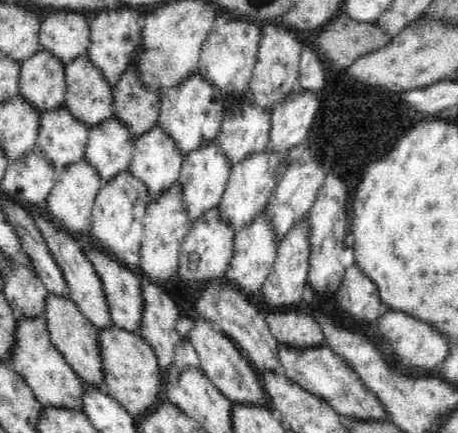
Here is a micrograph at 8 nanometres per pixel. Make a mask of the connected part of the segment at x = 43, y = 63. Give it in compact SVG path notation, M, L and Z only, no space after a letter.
M41 48L21 62L21 96L42 114L60 108L67 92L64 69L59 59Z

